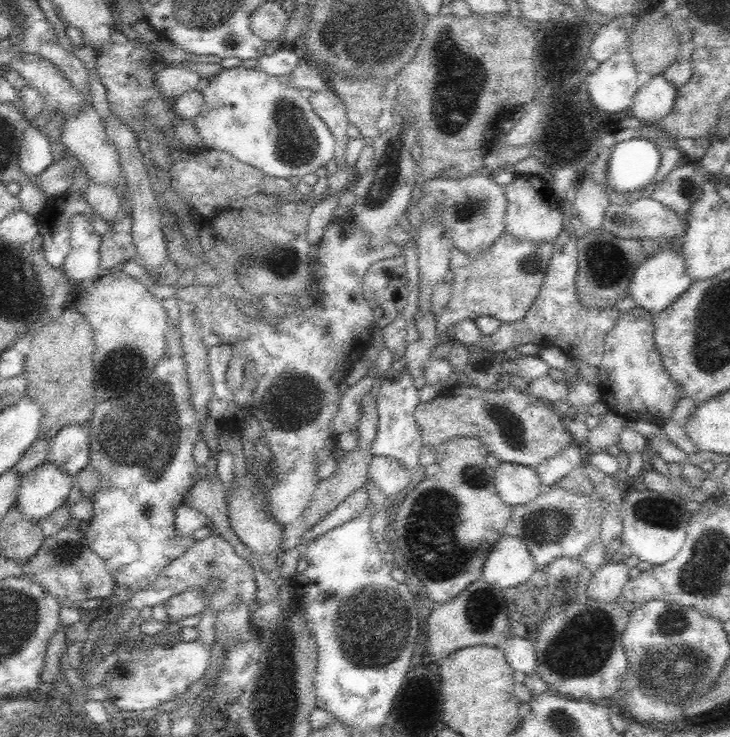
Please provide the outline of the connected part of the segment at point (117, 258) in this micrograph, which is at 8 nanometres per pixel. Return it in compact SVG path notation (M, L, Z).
M126 215L120 223L111 223L111 233L101 239L99 246L102 272L119 268L124 262L135 261L137 248L133 244L131 215Z

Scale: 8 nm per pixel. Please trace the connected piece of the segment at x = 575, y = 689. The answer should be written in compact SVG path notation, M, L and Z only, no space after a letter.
M588 599L587 602L570 602L557 611L548 613L544 622L540 622L540 632L535 642L537 657L536 672L550 688L548 692L572 699L586 699L599 703L602 698L615 698L620 692L623 676L628 670L628 659L621 643L621 636L629 621L630 611L624 609L623 603L596 602Z

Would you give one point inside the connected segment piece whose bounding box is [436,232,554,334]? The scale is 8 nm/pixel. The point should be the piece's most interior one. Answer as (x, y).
(503, 282)

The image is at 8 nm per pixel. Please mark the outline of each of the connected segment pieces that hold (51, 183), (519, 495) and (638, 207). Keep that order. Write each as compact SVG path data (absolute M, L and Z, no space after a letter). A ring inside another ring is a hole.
M58 153L58 162L50 164L48 168L44 169L44 172L41 172L41 174L38 175L38 185L40 186L40 191L42 191L42 193L44 193L44 195L46 195L47 198L67 192L73 184L74 172L72 175L69 174L69 172L72 170L74 165L76 165L76 163L73 160L69 159L67 156L65 156L65 158L67 159L65 162L64 155L63 162L59 161Z
M500 463L494 469L497 494L510 507L528 504L540 494L541 480L535 468Z
M650 196L638 198L638 200L630 198L627 204L610 204L601 227L614 234L614 236L620 236L620 238L638 238L638 240L667 238L671 242L680 242L687 229L686 216L665 207Z

